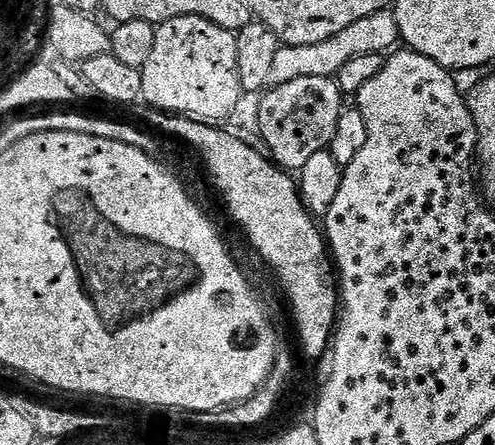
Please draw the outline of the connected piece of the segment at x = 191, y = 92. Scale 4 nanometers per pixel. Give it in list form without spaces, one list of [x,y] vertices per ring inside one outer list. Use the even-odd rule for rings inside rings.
[[[178,17],[169,19],[164,25],[156,28],[157,40],[153,43],[153,52],[149,63],[143,70],[142,100],[148,101],[152,110],[162,110],[167,114],[178,114],[180,117],[191,117],[197,121],[223,123],[235,113],[239,100],[245,97],[238,78],[237,36],[234,33],[209,23],[209,19],[200,17]]]

